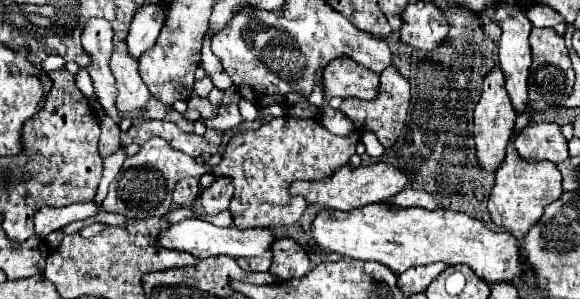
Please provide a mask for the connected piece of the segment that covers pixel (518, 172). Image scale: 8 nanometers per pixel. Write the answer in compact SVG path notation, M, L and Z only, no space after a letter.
M513 142L507 144L507 156L501 168L495 174L495 186L491 190L487 208L497 226L503 226L507 232L517 236L519 240L527 234L527 230L541 218L543 208L555 202L563 194L561 190L561 174L555 164L541 160L541 162L527 162L517 152Z

